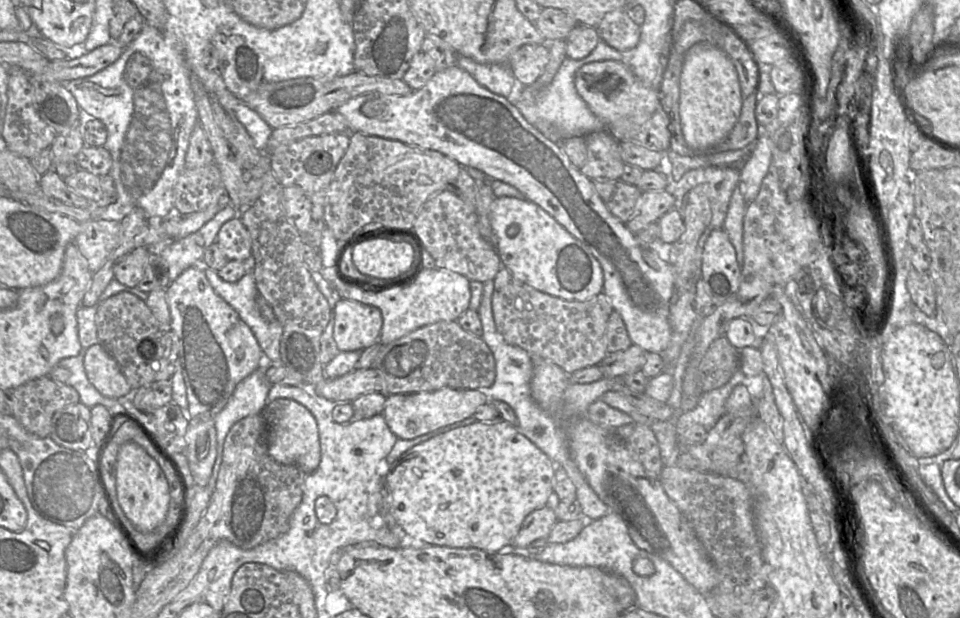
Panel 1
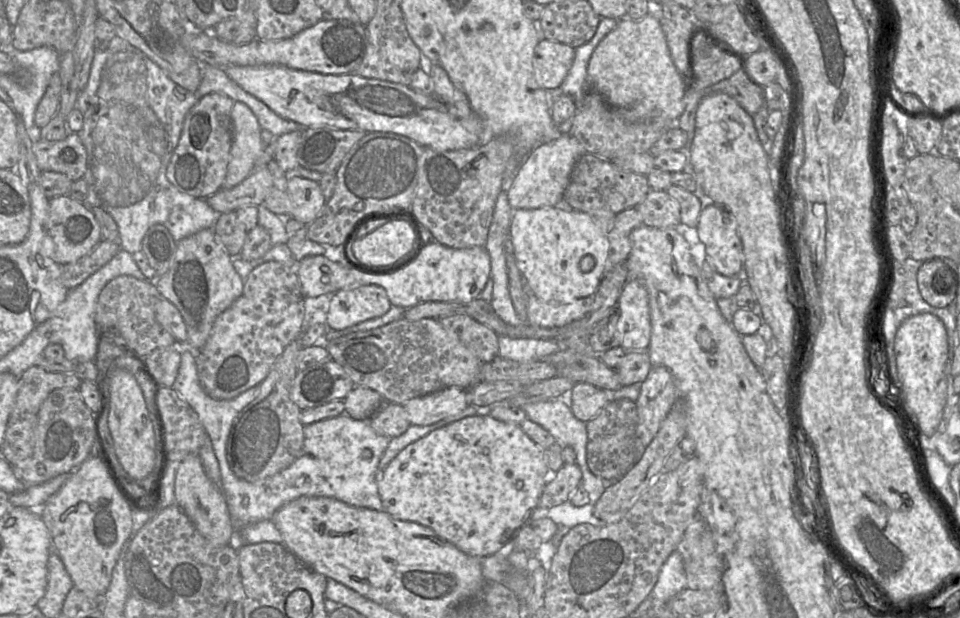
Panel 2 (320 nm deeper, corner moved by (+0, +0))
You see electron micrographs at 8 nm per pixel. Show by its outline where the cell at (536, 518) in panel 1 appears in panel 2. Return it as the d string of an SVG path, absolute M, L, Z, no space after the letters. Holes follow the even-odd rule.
M563 464L557 471L556 478L546 484L540 496L538 507L552 508L568 501L572 493L580 485L582 472L575 464Z

